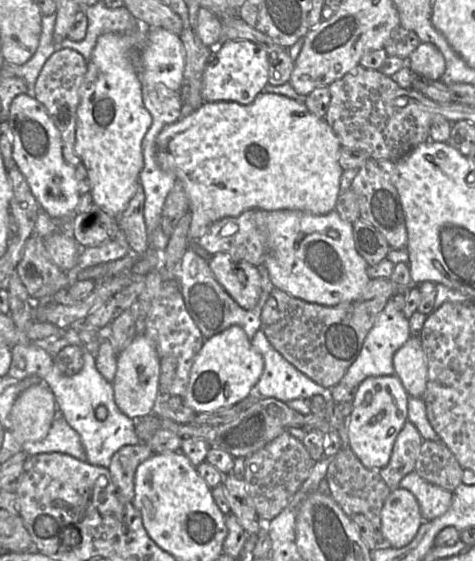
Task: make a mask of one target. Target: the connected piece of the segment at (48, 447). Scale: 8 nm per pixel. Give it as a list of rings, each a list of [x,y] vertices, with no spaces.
[[[57,410],[47,436],[40,441],[26,442],[22,450],[28,455],[60,452],[80,461],[87,462],[80,435],[67,423],[64,415]]]

